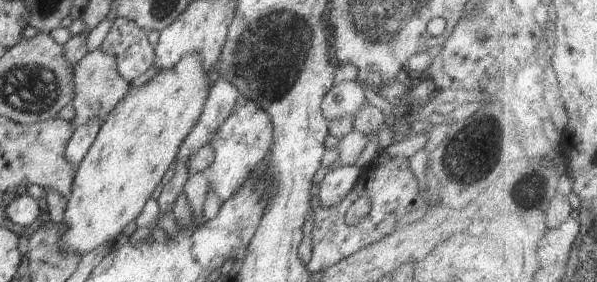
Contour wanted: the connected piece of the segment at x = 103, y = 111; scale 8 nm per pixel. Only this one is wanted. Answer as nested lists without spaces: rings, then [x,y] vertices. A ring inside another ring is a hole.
[[[99,48],[87,53],[76,64],[72,83],[74,95],[70,105],[75,109],[75,119],[71,122],[74,131],[93,119],[99,119],[103,123],[108,114],[119,104],[121,99],[127,96],[131,89],[125,79],[118,75],[115,59],[111,55],[100,51]]]

